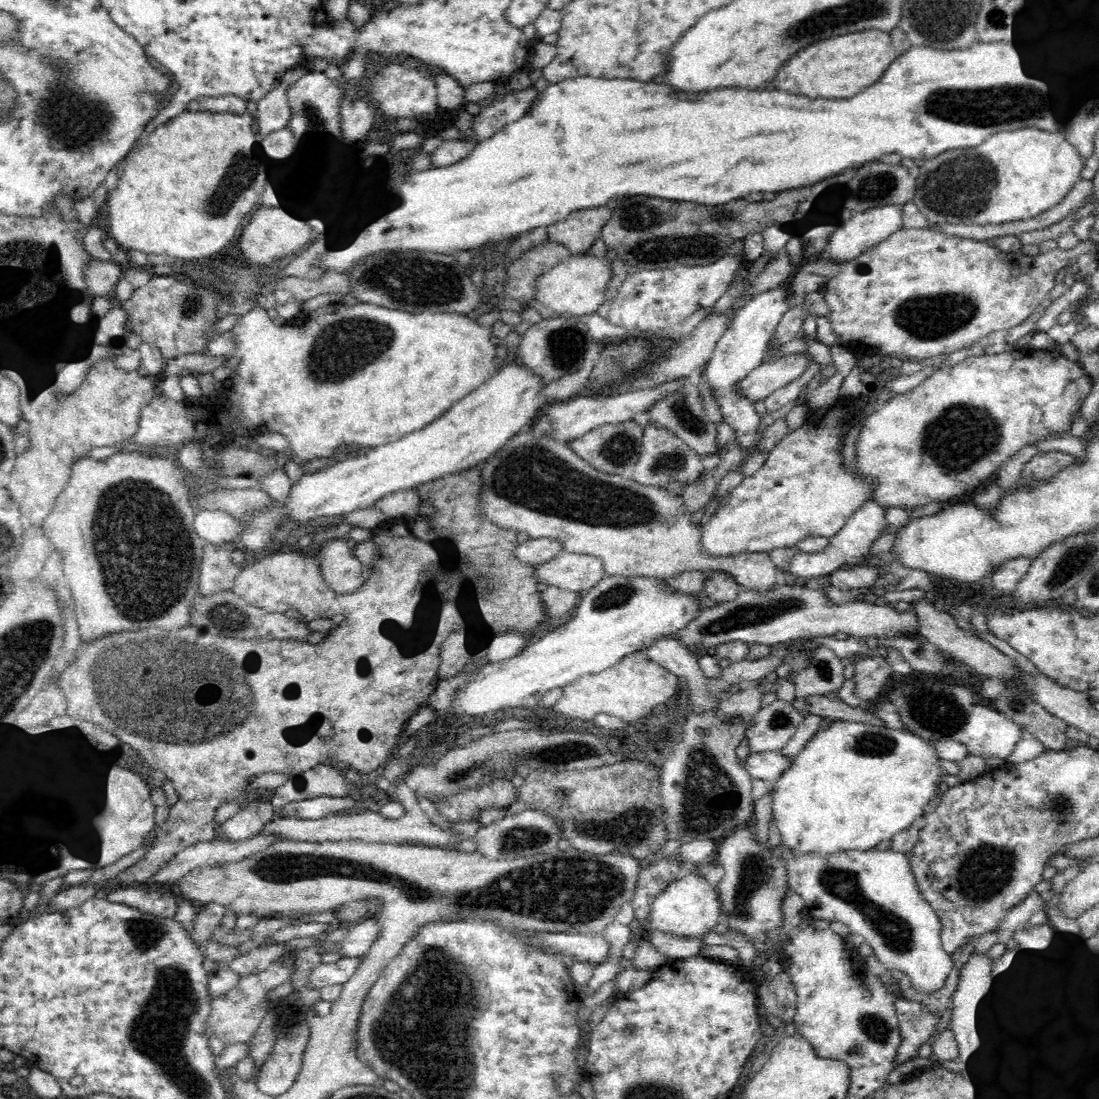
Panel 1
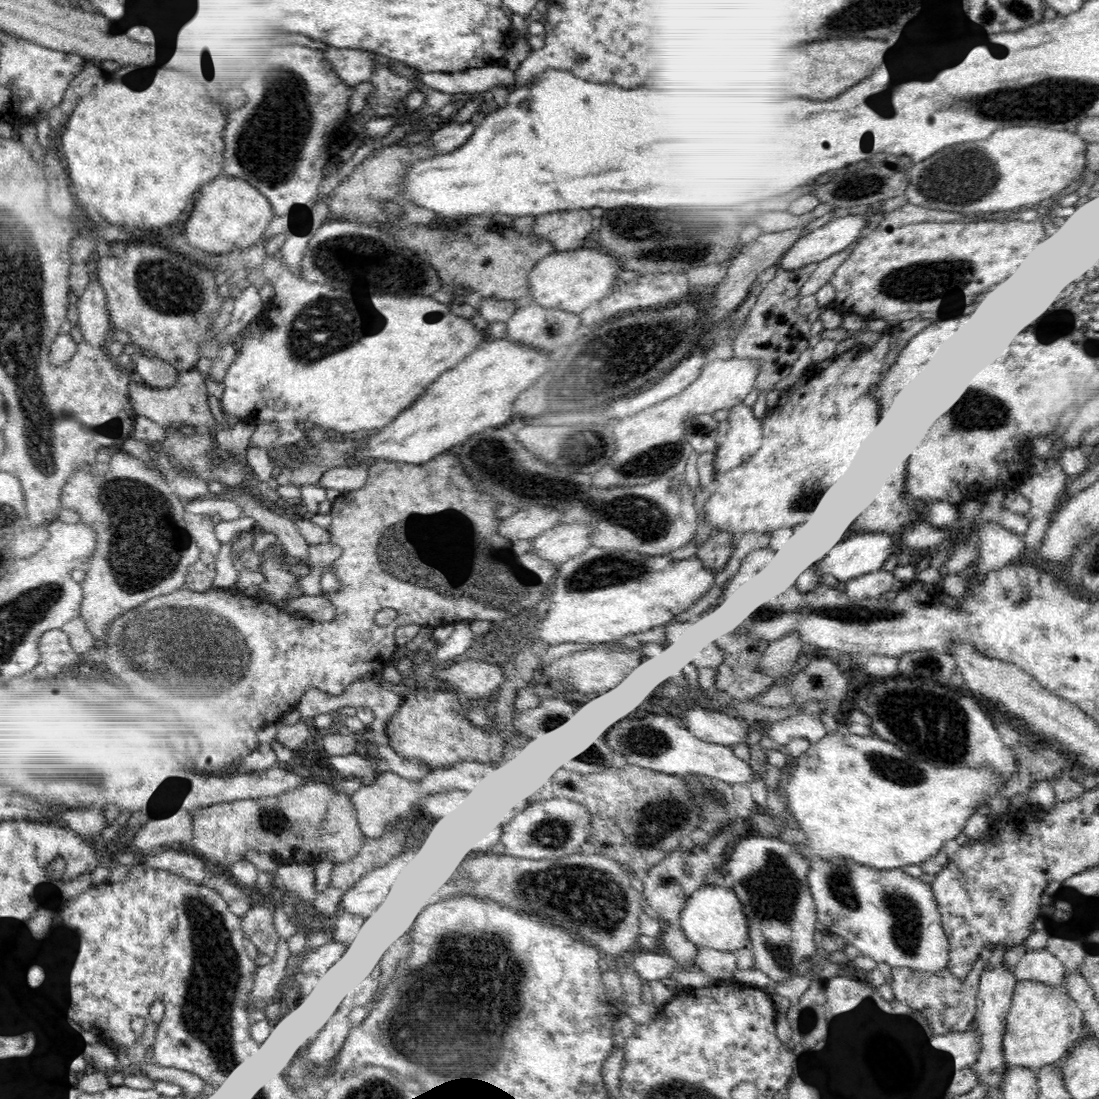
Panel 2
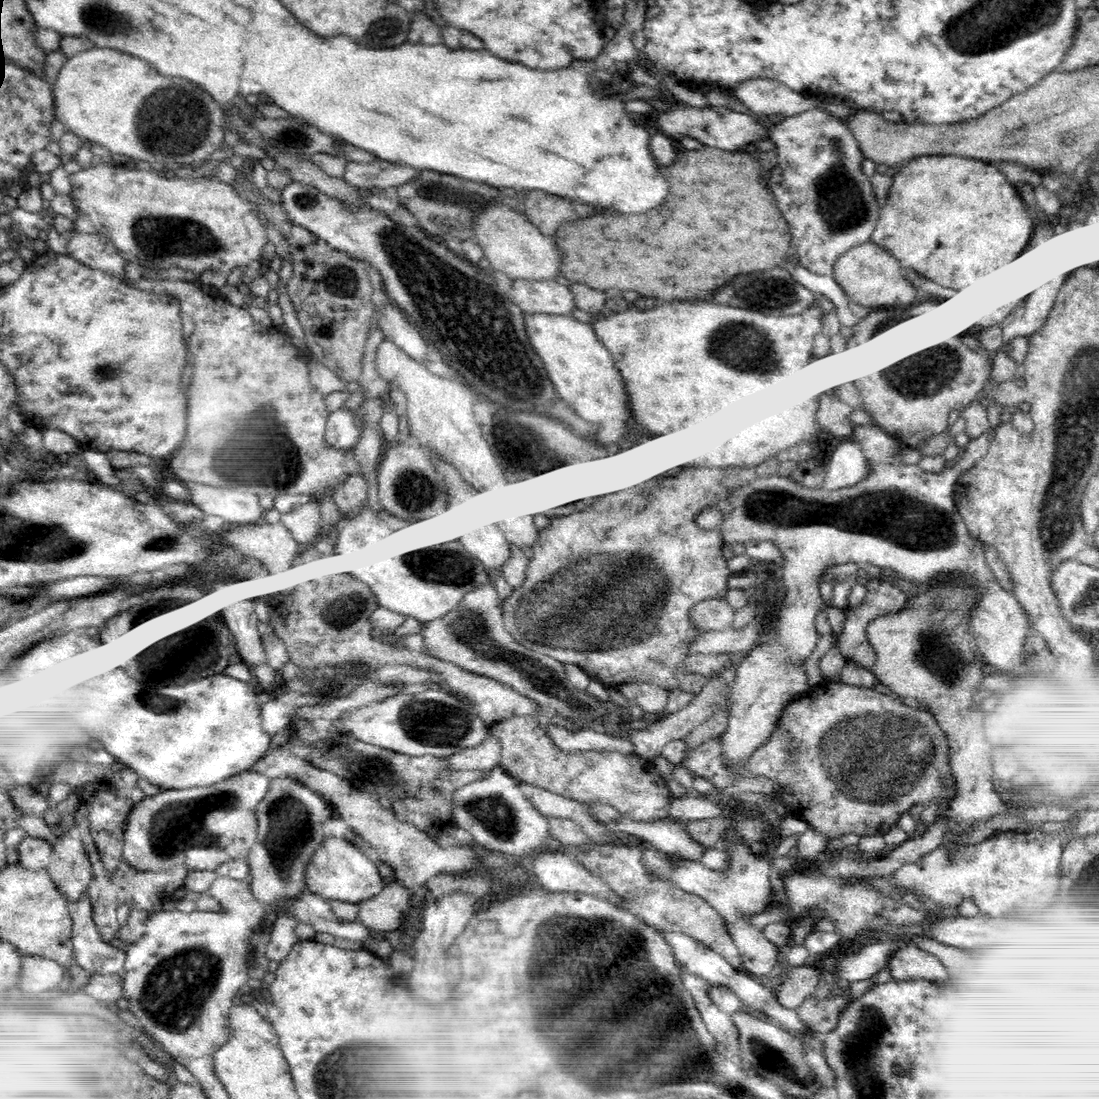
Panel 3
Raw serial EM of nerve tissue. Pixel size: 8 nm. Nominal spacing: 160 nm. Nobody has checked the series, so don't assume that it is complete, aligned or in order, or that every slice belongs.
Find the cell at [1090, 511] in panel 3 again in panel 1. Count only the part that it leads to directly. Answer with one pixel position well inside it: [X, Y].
[4, 405]

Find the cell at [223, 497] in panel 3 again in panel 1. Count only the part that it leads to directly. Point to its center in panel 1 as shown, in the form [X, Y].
[849, 547]

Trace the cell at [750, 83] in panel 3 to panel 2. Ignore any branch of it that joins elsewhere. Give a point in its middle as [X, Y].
[351, 66]

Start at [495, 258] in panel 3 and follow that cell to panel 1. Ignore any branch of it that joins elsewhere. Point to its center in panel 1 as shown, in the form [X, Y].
[574, 288]

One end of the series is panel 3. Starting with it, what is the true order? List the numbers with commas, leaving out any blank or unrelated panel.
3, 2, 1

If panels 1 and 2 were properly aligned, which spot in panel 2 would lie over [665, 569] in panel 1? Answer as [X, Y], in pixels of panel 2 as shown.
[640, 558]

